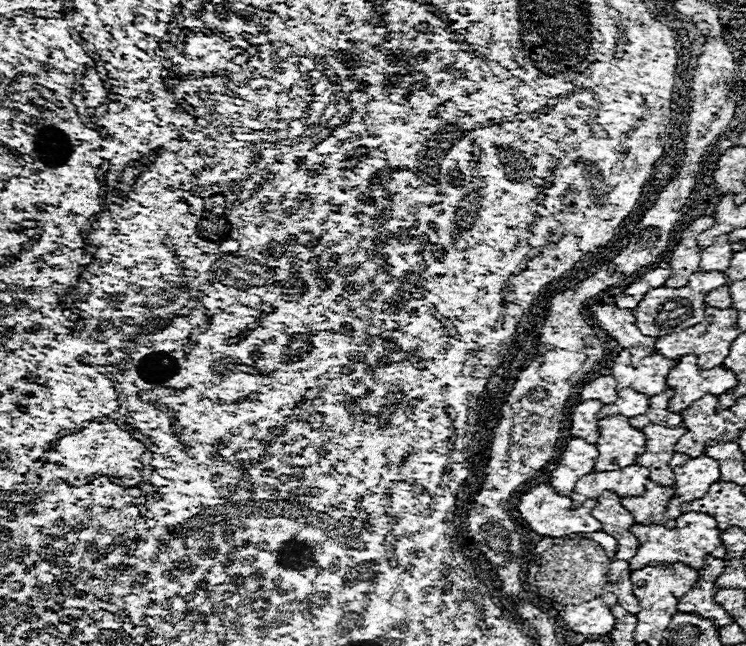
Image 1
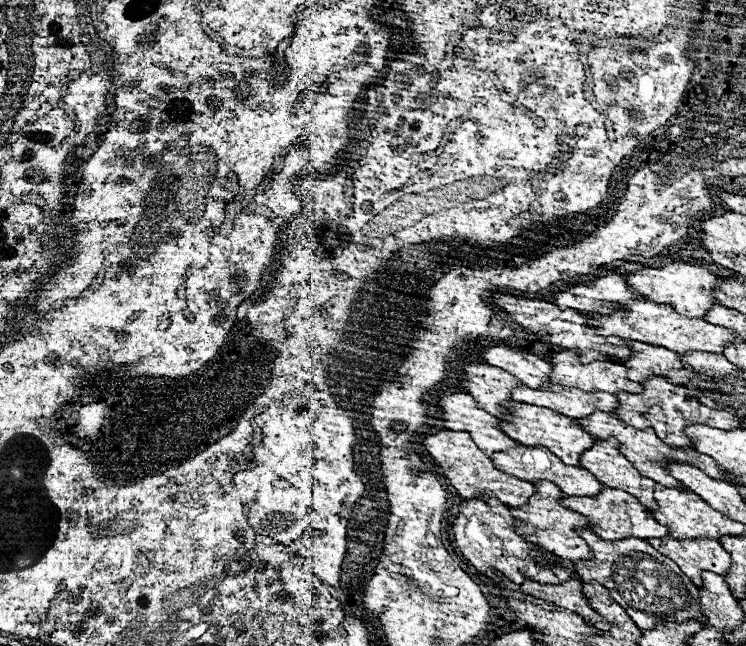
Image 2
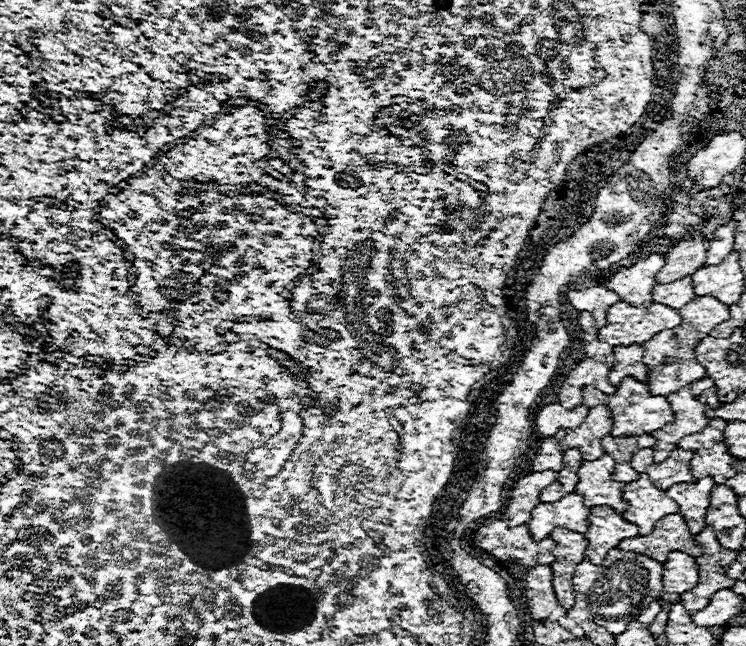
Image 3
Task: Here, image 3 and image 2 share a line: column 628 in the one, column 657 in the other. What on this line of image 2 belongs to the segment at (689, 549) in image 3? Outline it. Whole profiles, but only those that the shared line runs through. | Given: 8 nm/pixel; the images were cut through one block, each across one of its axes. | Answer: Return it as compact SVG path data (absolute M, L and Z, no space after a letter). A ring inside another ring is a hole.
M648 538L648 542L664 556L674 560L680 570L700 586L700 572L710 570L716 574L726 574L730 568L728 552L718 546L714 538L690 538L690 540L674 540L674 538Z

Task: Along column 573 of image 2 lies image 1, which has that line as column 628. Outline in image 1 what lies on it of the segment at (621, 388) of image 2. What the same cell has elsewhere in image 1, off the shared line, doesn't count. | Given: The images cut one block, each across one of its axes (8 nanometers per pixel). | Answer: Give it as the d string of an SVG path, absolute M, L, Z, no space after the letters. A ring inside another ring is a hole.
M622 350L612 366L612 376L616 378L616 390L634 388L646 396L656 396L666 390L666 378L676 366L676 360L664 358L662 354L650 354L642 360L638 368L632 368L630 352Z

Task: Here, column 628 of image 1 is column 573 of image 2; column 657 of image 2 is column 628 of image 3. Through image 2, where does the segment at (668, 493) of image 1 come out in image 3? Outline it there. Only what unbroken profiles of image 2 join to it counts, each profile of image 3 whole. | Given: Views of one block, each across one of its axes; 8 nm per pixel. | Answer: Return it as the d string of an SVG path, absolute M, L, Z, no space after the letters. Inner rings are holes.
M594 506L592 514L588 518L588 550L586 556L594 562L600 564L608 550L616 548L624 538L634 538L638 536L638 526L632 526L624 522L622 514L616 514L610 506Z

